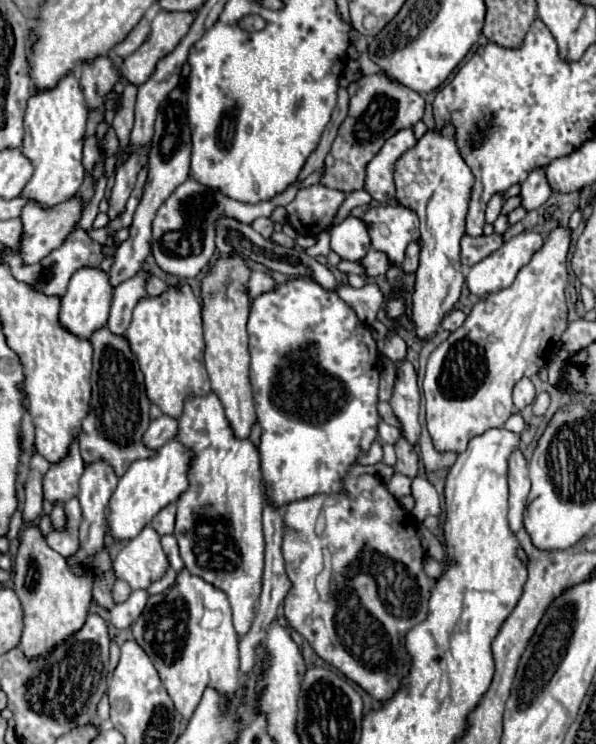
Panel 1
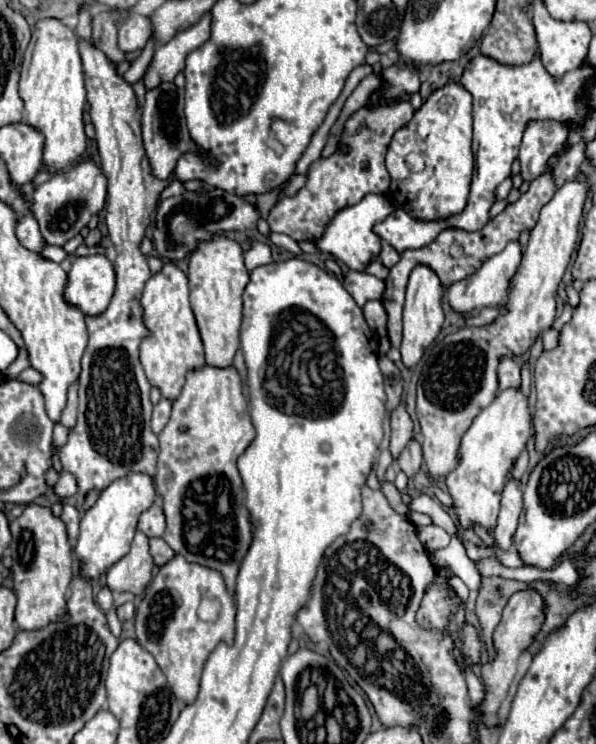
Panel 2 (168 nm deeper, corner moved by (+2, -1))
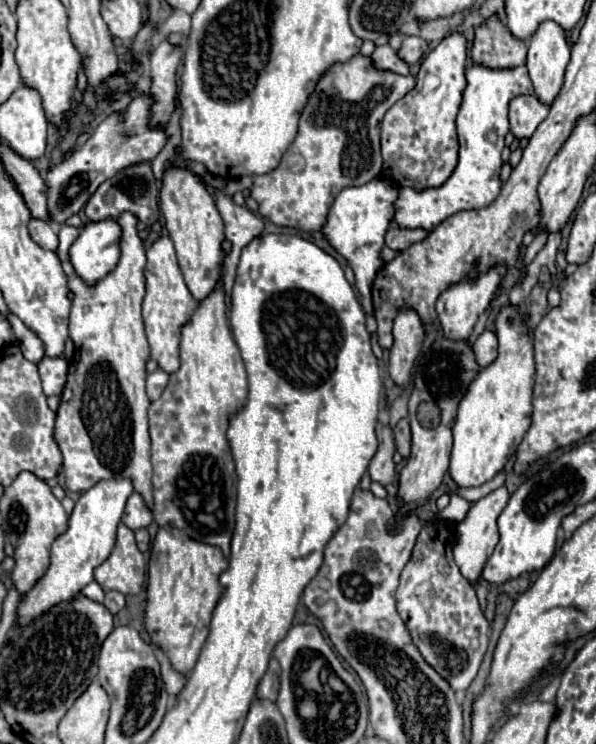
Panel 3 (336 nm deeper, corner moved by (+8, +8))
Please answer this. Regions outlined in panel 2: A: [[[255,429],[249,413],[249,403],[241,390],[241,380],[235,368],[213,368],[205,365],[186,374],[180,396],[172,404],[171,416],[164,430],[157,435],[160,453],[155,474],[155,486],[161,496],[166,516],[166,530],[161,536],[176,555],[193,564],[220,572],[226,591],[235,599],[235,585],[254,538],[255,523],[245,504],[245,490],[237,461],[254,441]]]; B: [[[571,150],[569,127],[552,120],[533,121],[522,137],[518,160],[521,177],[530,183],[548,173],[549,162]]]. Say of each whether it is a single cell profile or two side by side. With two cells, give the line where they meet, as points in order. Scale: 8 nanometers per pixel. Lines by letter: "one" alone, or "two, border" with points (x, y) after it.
A: one
B: one

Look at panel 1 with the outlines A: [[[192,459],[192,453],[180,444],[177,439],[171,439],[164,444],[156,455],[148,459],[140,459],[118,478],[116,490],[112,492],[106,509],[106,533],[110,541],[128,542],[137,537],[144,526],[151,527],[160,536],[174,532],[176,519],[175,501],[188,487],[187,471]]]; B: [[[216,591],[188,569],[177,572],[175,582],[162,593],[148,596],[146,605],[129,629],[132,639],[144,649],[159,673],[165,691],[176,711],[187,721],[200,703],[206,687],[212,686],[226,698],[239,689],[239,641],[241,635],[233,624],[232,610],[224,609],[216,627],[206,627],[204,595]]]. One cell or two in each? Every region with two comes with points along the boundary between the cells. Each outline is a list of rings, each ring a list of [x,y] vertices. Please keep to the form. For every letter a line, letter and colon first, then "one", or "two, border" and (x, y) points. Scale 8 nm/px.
A: two, border (174, 502), (164, 506), (151, 519), (150, 523)
B: one

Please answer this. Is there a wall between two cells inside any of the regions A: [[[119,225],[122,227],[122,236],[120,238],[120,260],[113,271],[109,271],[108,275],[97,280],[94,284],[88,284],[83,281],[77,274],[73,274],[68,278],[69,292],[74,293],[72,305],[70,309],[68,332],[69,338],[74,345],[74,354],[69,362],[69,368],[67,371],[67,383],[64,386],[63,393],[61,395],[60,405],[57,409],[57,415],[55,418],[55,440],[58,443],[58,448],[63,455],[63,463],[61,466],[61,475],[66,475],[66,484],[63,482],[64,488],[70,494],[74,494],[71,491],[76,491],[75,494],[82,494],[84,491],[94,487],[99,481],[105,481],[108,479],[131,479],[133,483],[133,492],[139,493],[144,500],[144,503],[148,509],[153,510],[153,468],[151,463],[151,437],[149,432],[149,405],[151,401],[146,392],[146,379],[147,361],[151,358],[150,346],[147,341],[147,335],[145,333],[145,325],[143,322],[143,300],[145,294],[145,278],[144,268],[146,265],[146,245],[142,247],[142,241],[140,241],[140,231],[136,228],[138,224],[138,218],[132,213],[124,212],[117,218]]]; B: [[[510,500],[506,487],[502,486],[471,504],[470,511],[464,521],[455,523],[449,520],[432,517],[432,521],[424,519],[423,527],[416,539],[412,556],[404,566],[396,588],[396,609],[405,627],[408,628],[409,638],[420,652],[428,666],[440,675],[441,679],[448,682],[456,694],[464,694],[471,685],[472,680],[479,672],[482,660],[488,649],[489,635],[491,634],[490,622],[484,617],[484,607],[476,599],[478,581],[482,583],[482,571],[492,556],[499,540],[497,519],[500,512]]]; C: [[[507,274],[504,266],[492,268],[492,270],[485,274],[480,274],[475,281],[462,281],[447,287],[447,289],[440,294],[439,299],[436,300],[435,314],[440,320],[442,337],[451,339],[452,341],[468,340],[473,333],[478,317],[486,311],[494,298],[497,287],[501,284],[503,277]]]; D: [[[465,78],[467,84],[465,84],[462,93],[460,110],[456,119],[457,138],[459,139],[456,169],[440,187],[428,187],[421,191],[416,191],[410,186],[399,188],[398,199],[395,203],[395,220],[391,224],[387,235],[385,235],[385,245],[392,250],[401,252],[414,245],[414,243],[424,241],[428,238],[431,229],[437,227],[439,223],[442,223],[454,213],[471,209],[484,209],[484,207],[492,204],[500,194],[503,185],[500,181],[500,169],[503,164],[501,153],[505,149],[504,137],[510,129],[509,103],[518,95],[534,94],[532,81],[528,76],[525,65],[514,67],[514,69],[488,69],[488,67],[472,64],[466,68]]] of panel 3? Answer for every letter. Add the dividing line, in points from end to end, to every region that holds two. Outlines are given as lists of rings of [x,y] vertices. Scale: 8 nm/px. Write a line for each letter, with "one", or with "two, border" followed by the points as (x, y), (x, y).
A: one
B: two, border (456, 523), (452, 557), (459, 572), (476, 587)
C: one
D: two, border (394, 223), (408, 228), (426, 228), (429, 231)

